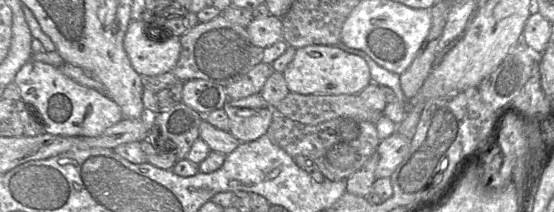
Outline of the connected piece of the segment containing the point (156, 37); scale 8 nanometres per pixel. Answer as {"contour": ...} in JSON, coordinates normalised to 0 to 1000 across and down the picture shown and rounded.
{"contour":[[[256,90],[236,99],[231,123],[222,212],[236,307],[255,358],[307,340],[325,264],[325,175],[312,156],[282,160],[267,127]]]}

